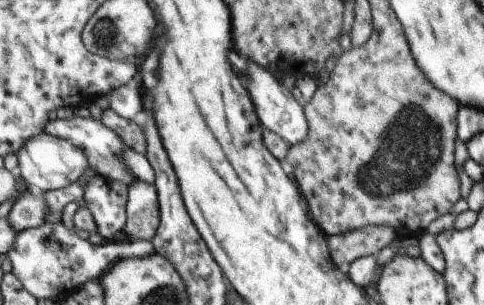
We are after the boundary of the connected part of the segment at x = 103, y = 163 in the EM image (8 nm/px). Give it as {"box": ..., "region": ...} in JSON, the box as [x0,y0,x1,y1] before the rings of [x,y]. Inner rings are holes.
{"box":[46,115,138,185],"region":[[[75,115],[73,118],[49,121],[48,126],[46,126],[46,132],[52,134],[52,136],[56,136],[56,138],[68,140],[84,150],[86,156],[88,156],[91,169],[99,173],[99,175],[111,177],[128,185],[138,182],[138,178],[130,172],[130,168],[128,168],[128,164],[124,160],[124,152],[126,152],[127,148],[124,140],[103,122]]]}

